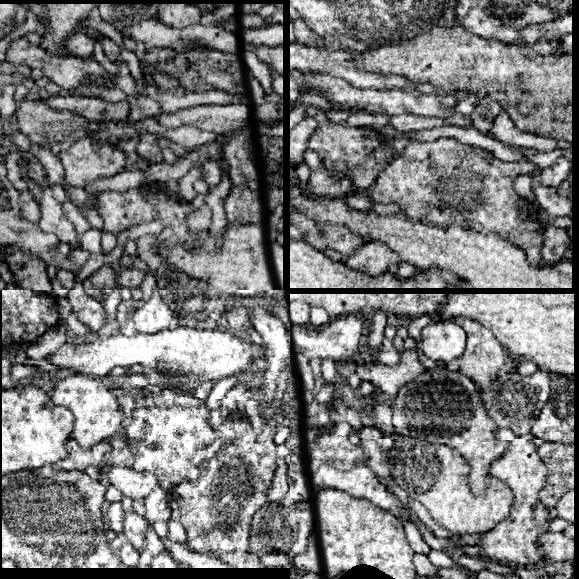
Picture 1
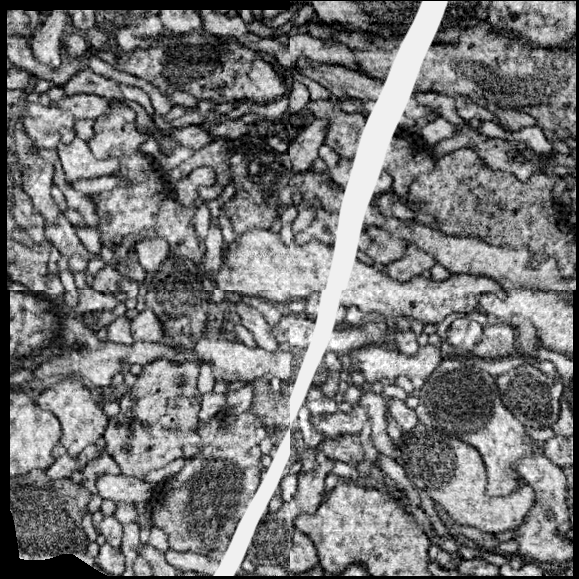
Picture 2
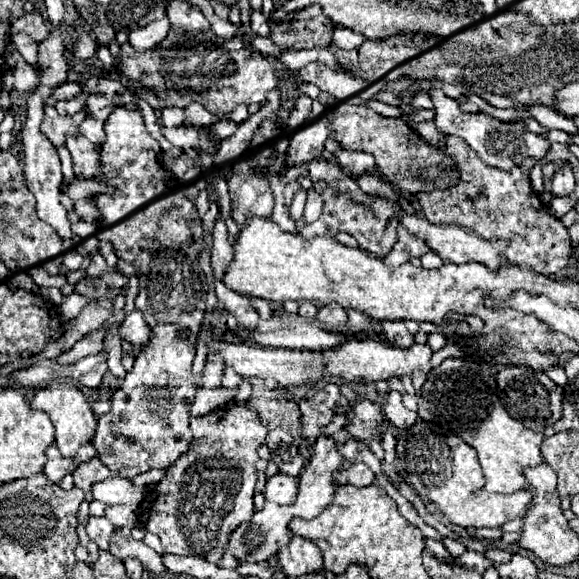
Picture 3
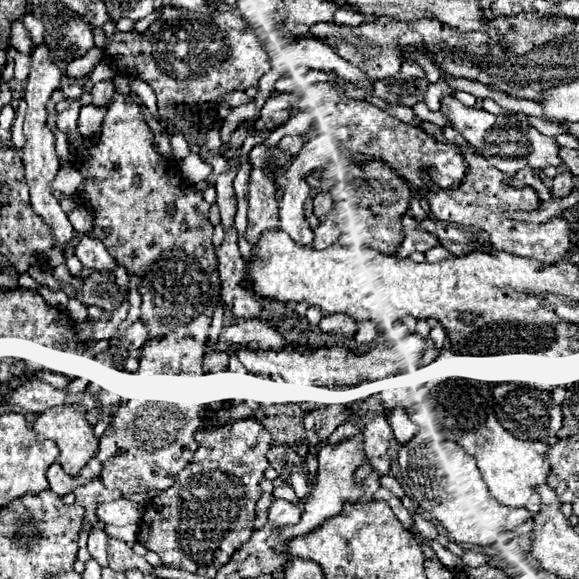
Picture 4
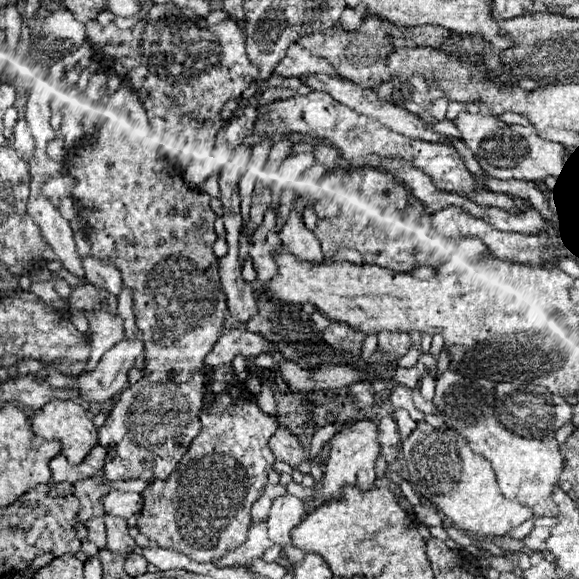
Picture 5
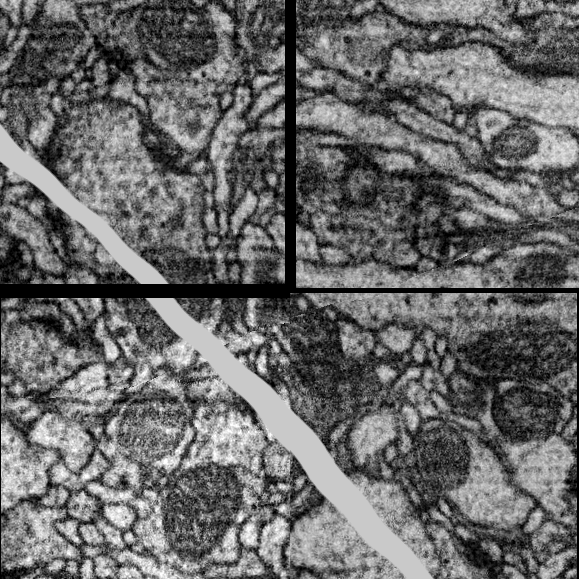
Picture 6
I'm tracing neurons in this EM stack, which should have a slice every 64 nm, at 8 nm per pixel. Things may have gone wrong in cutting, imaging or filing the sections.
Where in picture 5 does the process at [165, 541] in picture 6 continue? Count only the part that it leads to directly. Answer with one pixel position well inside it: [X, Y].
[204, 510]

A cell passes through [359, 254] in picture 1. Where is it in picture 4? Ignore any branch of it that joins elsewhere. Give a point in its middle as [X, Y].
[415, 239]

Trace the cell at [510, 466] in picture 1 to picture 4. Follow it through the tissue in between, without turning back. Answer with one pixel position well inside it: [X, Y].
[560, 548]

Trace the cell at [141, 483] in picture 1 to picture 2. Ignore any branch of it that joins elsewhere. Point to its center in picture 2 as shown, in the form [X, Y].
[120, 489]

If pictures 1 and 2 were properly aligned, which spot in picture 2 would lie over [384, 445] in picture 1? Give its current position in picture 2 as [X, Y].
[397, 438]

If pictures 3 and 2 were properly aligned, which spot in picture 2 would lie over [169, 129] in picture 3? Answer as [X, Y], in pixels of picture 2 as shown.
[160, 123]

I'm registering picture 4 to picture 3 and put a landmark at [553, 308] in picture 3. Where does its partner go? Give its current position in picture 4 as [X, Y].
[553, 297]

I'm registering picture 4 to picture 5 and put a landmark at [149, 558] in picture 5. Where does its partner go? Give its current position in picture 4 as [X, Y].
[146, 568]

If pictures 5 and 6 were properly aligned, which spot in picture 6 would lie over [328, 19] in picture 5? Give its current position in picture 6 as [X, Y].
[334, 18]

